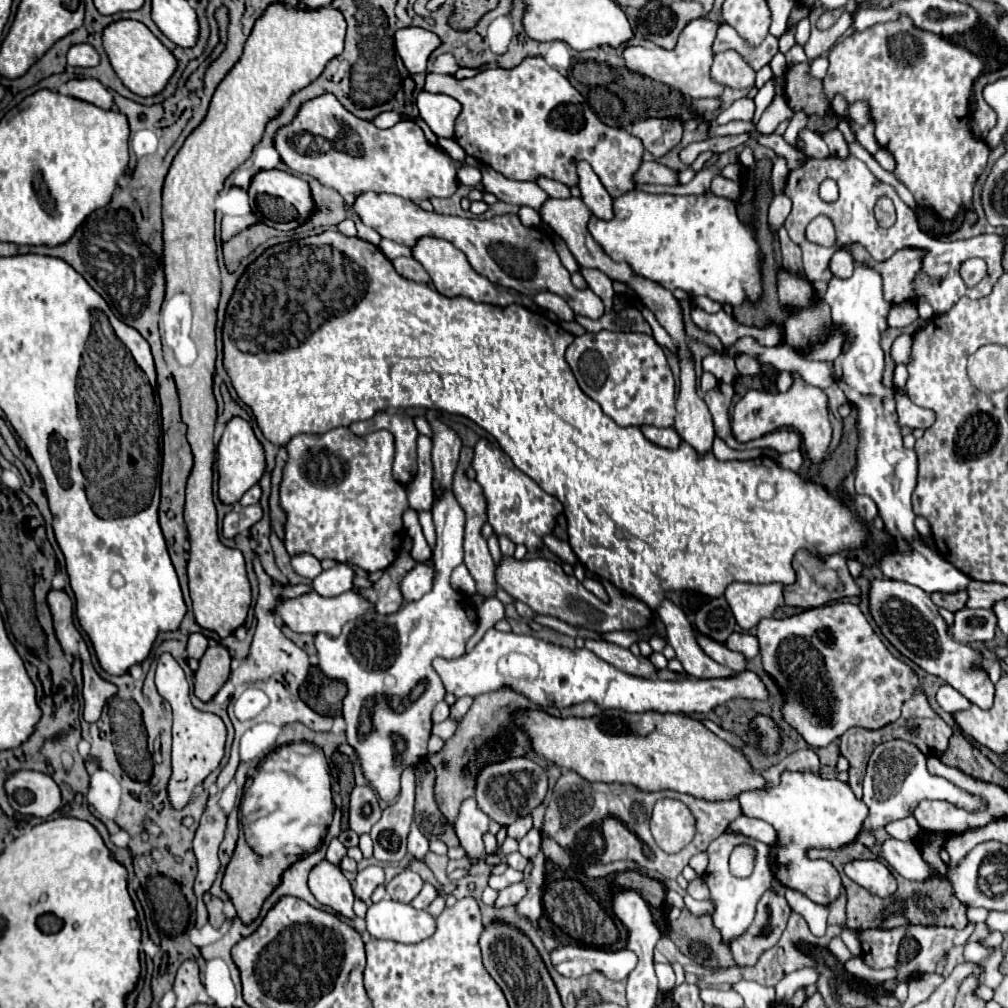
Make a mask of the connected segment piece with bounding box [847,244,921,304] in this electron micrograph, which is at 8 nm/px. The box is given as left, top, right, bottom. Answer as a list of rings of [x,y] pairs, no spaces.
[[[847,244],[855,260],[877,270],[883,278],[883,298],[889,304],[901,304],[913,298],[913,278],[921,270],[921,250],[899,250],[887,262],[873,262],[861,244]]]

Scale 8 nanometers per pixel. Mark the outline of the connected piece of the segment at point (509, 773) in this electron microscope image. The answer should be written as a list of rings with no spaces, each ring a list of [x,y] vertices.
[[[509,758],[505,762],[497,762],[481,770],[477,778],[475,798],[481,810],[485,810],[485,814],[491,820],[499,822],[501,826],[509,826],[509,822],[515,822],[519,816],[525,816],[535,806],[539,806],[541,800],[545,798],[545,792],[547,792],[547,774],[537,762],[529,758]]]

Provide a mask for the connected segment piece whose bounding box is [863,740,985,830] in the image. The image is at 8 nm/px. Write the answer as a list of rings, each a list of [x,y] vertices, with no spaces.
[[[905,740],[883,742],[873,750],[867,764],[865,780],[863,780],[863,802],[869,806],[869,816],[863,822],[865,830],[877,830],[887,826],[893,820],[911,816],[921,800],[943,800],[967,812],[985,810],[985,802],[981,800],[981,796],[969,794],[945,778],[931,776],[927,772],[925,762],[927,762],[927,756],[915,744]]]

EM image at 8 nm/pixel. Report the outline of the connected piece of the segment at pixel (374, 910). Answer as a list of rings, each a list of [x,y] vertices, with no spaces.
[[[391,898],[371,904],[365,920],[371,936],[401,944],[421,942],[435,932],[435,918],[427,910],[417,910]]]

